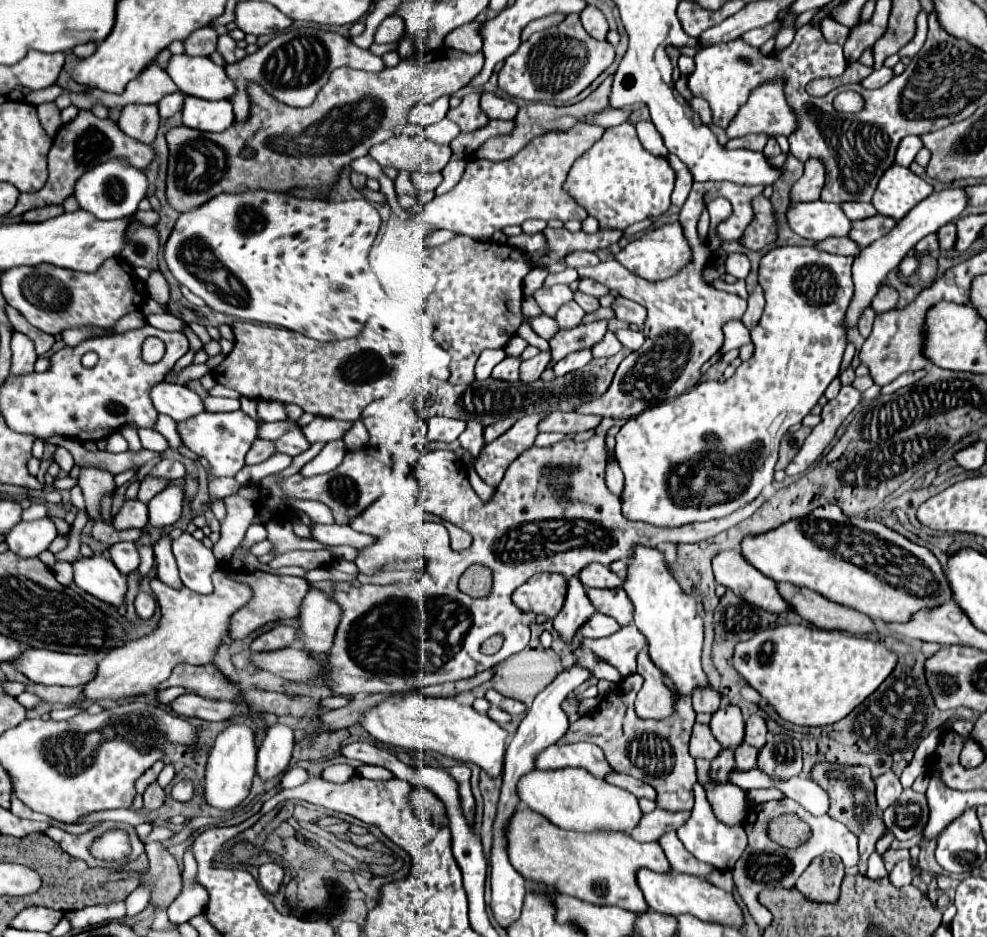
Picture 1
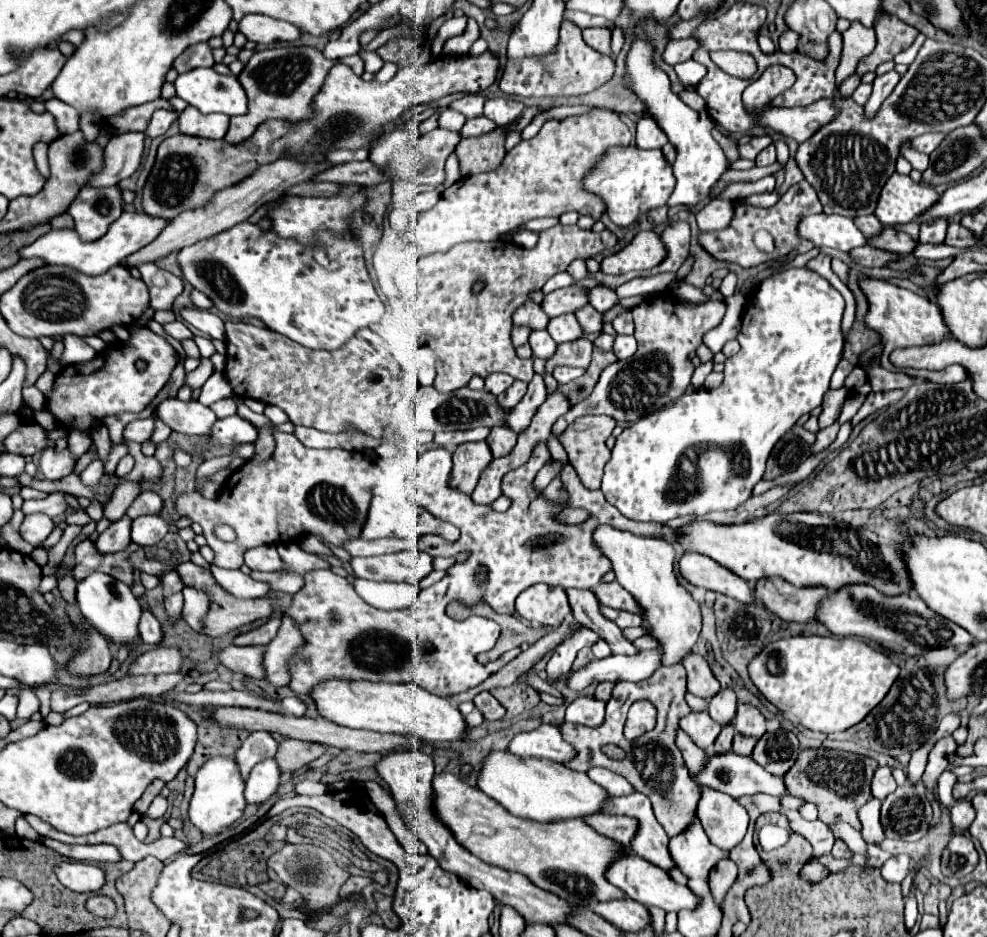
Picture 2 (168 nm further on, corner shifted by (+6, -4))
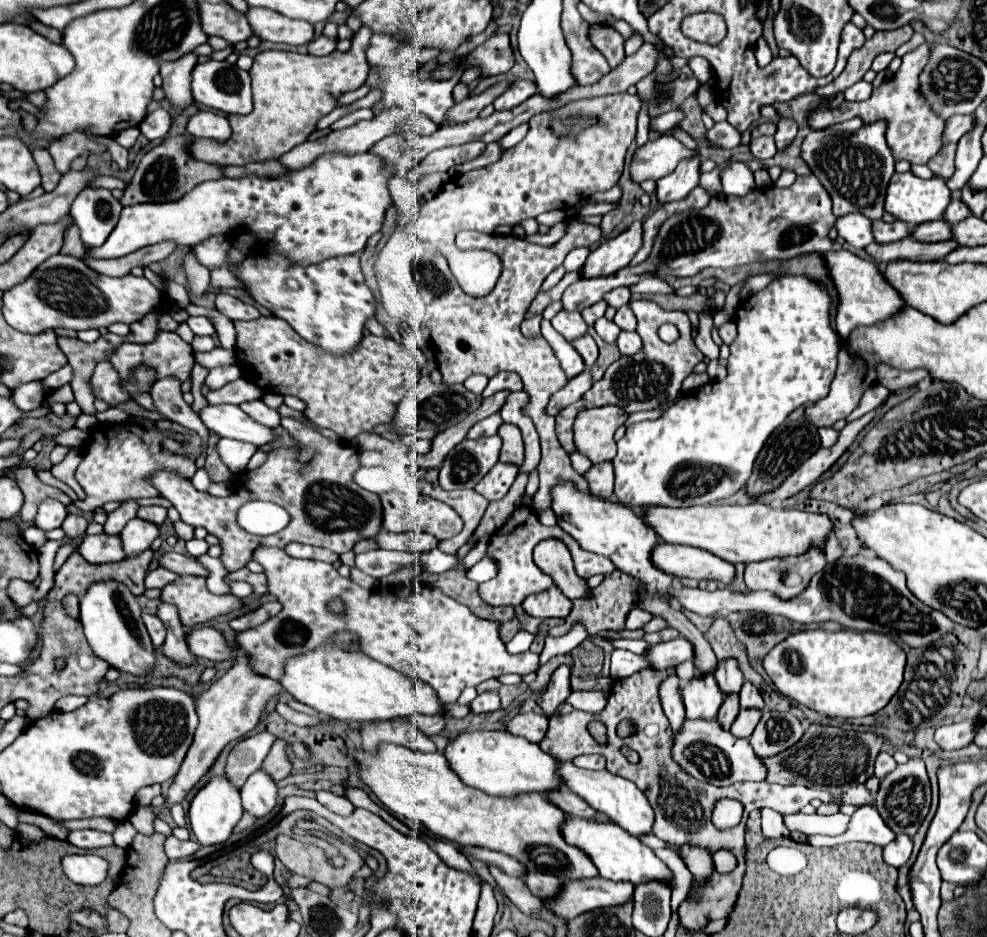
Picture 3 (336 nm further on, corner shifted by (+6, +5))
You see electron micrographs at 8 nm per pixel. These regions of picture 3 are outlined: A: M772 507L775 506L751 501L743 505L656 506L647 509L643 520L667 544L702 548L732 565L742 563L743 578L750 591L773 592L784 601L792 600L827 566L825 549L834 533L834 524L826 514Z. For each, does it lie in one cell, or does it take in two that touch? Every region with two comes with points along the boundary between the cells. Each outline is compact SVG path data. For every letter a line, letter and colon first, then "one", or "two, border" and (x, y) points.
A: two, border (824, 553), (819, 548), (811, 547), (800, 555), (749, 561), (744, 566)

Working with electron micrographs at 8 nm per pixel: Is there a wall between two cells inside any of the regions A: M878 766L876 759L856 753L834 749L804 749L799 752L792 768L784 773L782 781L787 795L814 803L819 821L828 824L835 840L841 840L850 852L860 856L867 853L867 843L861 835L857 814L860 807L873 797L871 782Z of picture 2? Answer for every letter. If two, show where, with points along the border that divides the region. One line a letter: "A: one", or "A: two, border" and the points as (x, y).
A: two, border (828, 824), (845, 821), (860, 830)

